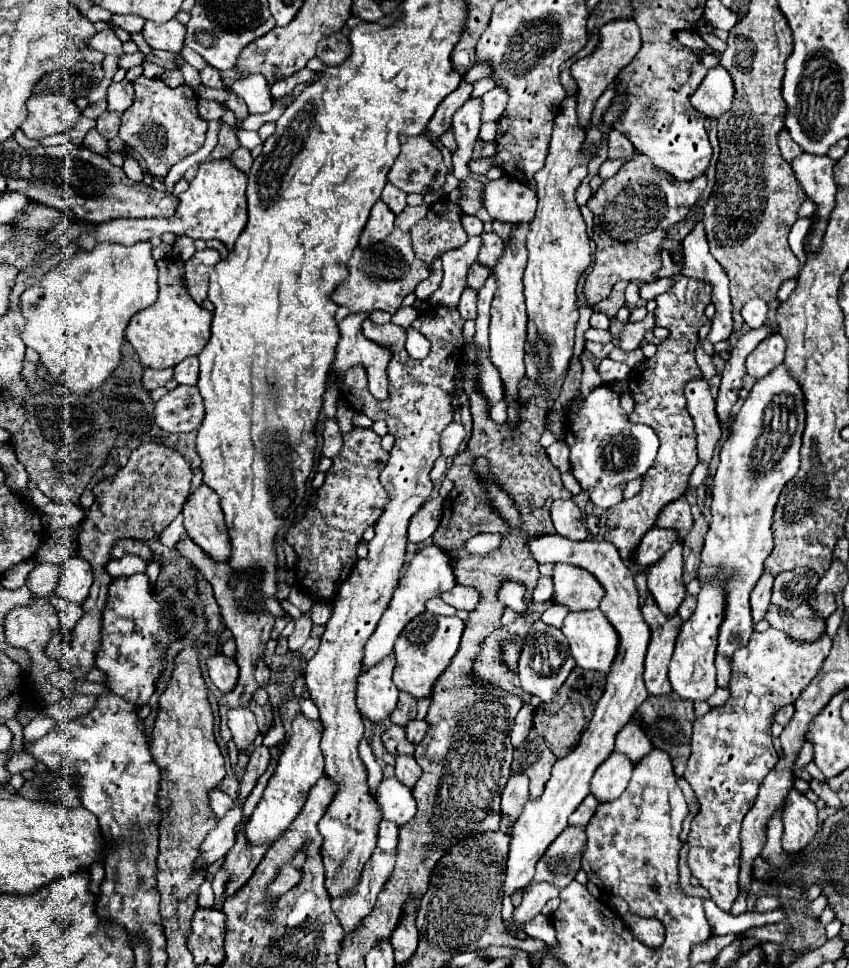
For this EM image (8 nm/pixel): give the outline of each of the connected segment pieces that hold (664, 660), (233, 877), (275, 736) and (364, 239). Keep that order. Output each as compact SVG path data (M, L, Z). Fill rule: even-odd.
M647 596L643 608L641 608L645 622L651 628L651 642L645 658L645 686L651 696L669 694L671 684L667 678L667 666L675 648L675 638L681 628L681 618L667 616L661 612L661 608L655 604L651 596Z
M247 820L241 822L239 832L237 832L237 842L233 844L233 848L229 850L229 854L223 860L223 868L229 872L229 880L225 884L227 896L235 894L253 876L257 864L263 860L265 852L271 846L271 844L259 844L259 846L249 844L249 840L245 836L245 824L247 824Z
M274 708L272 709L272 714L274 717L275 725L270 727L270 729L267 731L262 743L267 747L277 745L284 738L285 734L282 721L280 720L279 715Z
M379 200L379 202L373 206L371 214L369 214L369 220L367 220L367 224L365 224L365 230L363 230L363 234L361 234L359 244L367 248L367 246L371 246L373 242L381 242L385 236L391 234L391 230L393 230L393 220L395 220L395 214Z

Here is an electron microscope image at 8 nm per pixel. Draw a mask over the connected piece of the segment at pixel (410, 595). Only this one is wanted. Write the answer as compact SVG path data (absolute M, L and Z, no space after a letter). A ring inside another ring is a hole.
M425 544L421 550L415 552L415 556L411 558L411 562L407 564L407 570L401 578L401 582L397 584L397 590L393 592L393 598L389 602L389 608L385 610L377 630L373 632L373 636L369 638L369 642L365 644L365 658L363 658L363 668L371 668L373 664L377 664L381 658L389 656L393 652L395 640L399 636L399 632L405 628L405 624L409 620L413 620L415 616L419 616L421 612L425 612L425 602L433 596L439 596L447 590L451 590L455 586L455 576L453 576L453 568L451 568L451 560L449 556L437 548L435 544Z

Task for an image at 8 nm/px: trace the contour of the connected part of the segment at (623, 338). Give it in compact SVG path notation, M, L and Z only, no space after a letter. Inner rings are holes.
M647 314L645 320L641 322L635 322L635 324L625 324L623 332L619 334L619 348L621 350L635 350L639 348L641 340L643 340L643 334L647 330L653 330L655 328L655 320L653 320L653 314Z

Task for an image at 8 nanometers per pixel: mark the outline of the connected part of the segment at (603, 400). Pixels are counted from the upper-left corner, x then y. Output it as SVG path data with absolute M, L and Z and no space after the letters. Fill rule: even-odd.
M597 386L585 398L577 394L575 400L579 410L575 416L569 418L565 430L565 442L571 450L571 474L579 482L579 486L589 494L589 500L603 510L621 502L621 492L625 484L633 478L641 478L649 470L659 448L657 434L649 426L631 424L627 420L627 414L621 408L619 398L621 398L619 390L609 386ZM615 450L625 452L627 466L615 468L617 466L613 460Z

